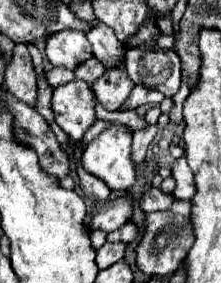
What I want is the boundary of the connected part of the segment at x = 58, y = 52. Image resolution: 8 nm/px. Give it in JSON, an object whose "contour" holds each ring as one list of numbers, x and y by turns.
{"contour":[[63,30,51,34,45,42,45,56,51,66,61,66,67,70,75,70,77,64,91,58,91,46,87,46,87,36,75,30]]}

